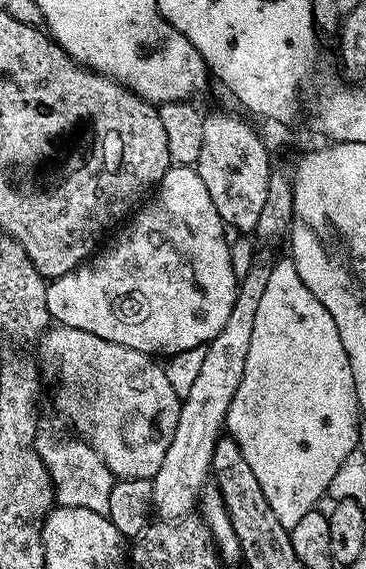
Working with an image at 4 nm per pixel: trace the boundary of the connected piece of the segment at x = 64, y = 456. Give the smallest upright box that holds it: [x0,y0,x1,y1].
[34,428,116,515]

